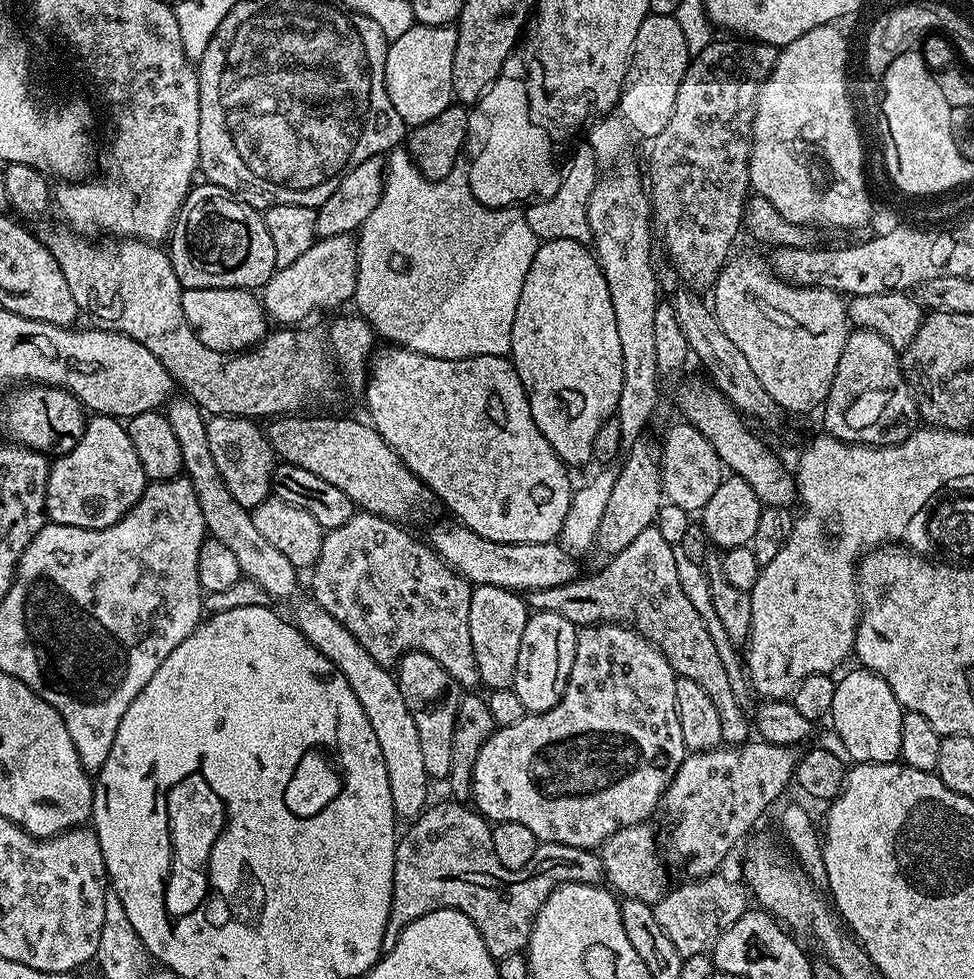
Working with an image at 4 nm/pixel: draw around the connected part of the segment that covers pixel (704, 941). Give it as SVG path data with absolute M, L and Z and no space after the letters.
M713 874L689 879L684 882L688 884L678 885L673 892L672 889L665 891L659 902L652 905L654 919L658 921L658 926L662 926L666 938L670 938L670 942L674 942L674 950L678 950L680 956L693 956L703 952L711 953L718 938L722 938L722 934L726 934L726 930L730 930L730 926L734 926L734 922L738 922L738 918L742 918L742 914L749 911L750 896L745 885L739 879L731 880L730 877L724 875Z

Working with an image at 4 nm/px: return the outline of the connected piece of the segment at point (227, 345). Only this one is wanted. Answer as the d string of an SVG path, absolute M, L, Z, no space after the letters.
M186 288L182 314L186 314L186 322L198 334L198 342L219 352L245 351L259 344L270 331L261 297L246 288Z

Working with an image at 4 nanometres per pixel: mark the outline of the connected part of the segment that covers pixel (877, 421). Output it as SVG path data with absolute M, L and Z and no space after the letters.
M865 330L849 331L848 341L846 342L846 346L842 350L842 358L838 358L838 370L834 374L834 382L830 386L830 394L828 395L827 400L825 400L823 405L822 405L822 413L824 412L824 424L825 424L826 427L828 427L828 428L825 428L827 435L833 436L834 438L838 438L839 440L844 440L848 444L866 444L866 445L869 445L873 448L886 448L890 444L900 444L906 438L910 438L912 436L913 432L917 431L918 425L921 423L921 421L919 422L919 420L922 420L922 408L921 408L921 416L920 416L920 408L919 408L918 405L916 405L917 393L914 391L914 388L913 388L914 393L912 393L912 388L911 388L910 385L908 385L907 378L904 377L904 368L903 368L902 365L900 365L900 356L901 356L901 353L897 350L897 348L895 348L894 346L890 346L890 342L886 338L882 338L878 334L874 334L873 332L868 332L868 331L865 331Z

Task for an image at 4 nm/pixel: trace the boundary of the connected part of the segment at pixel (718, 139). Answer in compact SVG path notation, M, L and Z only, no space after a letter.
M747 38L724 39L728 40L713 39L704 50L689 59L682 86L678 86L678 98L674 98L674 114L670 114L666 130L650 140L650 210L654 224L664 235L664 248L684 279L681 281L694 290L708 290L715 285L716 275L733 255L732 243L736 235L741 235L744 208L752 187L752 123L756 117L760 86L768 80L778 55L774 44L761 44L759 40Z

